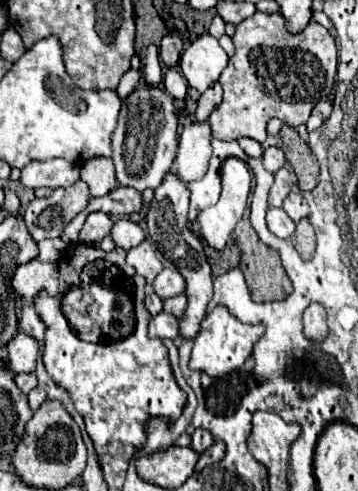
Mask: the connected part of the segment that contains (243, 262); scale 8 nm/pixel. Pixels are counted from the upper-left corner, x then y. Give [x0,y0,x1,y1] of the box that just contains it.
[234,210,292,302]

